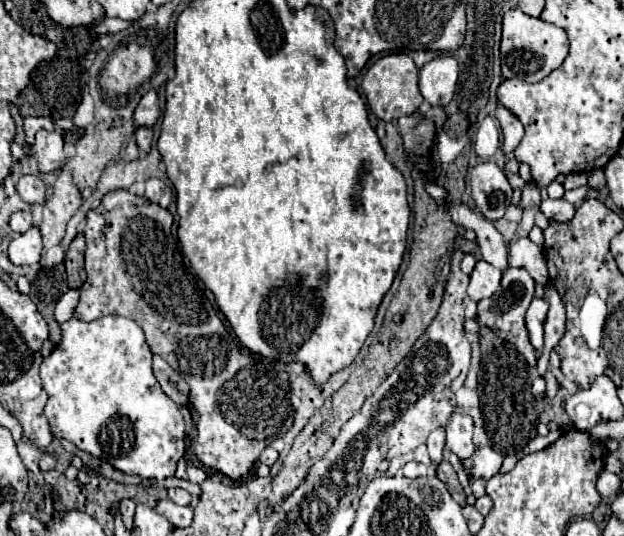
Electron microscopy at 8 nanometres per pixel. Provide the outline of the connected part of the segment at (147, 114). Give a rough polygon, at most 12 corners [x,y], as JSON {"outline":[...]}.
{"outline":[[157,91],[141,97],[135,109],[139,127],[153,127],[159,119]]}

